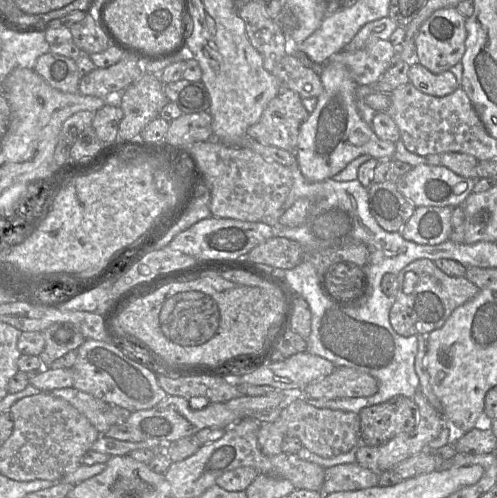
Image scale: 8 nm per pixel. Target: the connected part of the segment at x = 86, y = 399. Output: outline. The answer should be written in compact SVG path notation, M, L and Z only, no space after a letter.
M74 387L53 389L50 393L66 400L83 414L104 435L110 426L124 422L129 411L116 405L110 405L88 393Z

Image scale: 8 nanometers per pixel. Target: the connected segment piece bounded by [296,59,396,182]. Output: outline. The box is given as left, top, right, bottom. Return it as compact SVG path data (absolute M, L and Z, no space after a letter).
M329 59L320 72L323 92L307 120L301 125L296 157L304 177L310 182L333 178L355 158L368 154L379 162L390 161L395 155L395 143L380 139L358 110L357 88L347 67Z

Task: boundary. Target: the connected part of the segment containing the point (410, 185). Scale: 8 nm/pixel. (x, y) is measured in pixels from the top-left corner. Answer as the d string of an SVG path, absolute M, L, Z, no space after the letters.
M420 164L395 180L400 193L416 207L462 207L473 193L476 179L455 174L443 166Z

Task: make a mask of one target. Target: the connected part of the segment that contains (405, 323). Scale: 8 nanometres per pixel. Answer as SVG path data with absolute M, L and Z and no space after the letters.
M418 259L403 268L398 274L398 283L389 321L394 331L403 337L427 336L440 329L456 308L473 299L480 291L465 276L450 277L429 259Z

